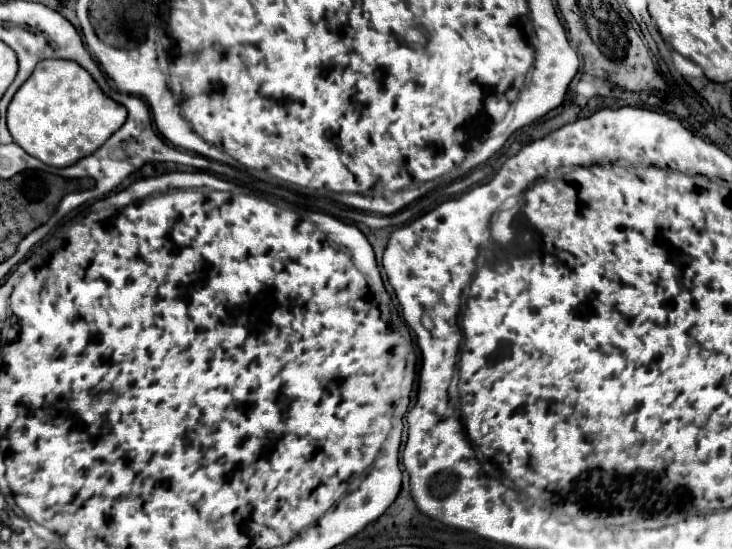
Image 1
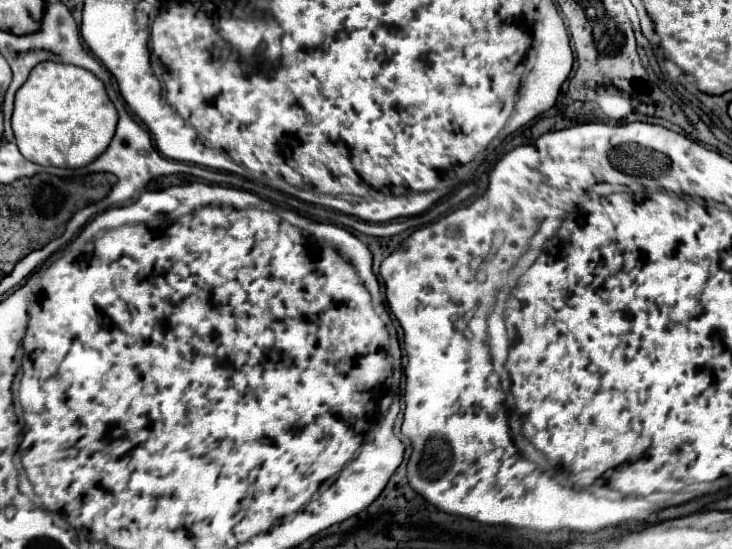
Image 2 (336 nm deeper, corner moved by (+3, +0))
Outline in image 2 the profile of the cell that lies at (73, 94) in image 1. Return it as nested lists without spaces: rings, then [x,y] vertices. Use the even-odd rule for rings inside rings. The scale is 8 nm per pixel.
[[[41,62],[15,96],[11,126],[27,160],[39,166],[83,168],[109,146],[117,126],[117,110],[101,80],[91,72],[71,64]]]

